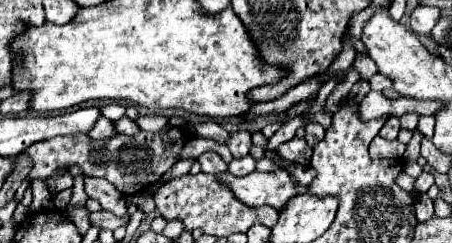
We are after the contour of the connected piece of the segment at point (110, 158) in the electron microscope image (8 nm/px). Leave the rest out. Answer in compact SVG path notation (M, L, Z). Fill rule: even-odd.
M165 125L157 133L147 133L147 131L137 131L135 135L115 133L113 137L107 137L101 141L93 141L91 137L83 133L67 135L67 137L53 137L47 141L39 141L27 149L27 155L35 163L31 175L27 177L27 183L31 183L33 179L47 181L47 177L51 177L55 171L77 165L89 177L107 179L123 195L137 195L145 191L151 183L159 181L161 175L167 173L179 161L181 149L189 141L189 137L191 137L189 131L171 127L171 125Z

